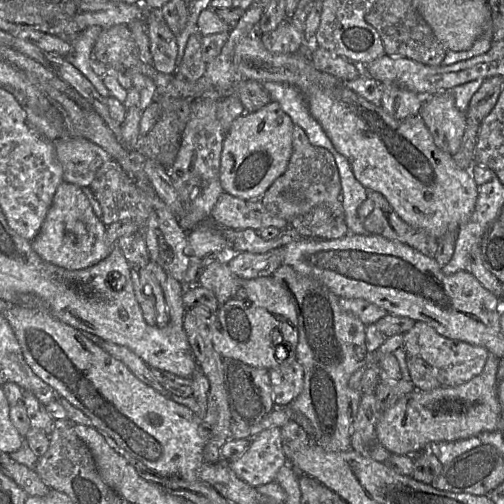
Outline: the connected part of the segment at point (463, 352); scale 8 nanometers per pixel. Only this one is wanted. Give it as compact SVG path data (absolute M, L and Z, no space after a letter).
M422 321L403 334L403 347L409 356L425 360L436 372L442 386L458 386L479 375L488 360L486 348L440 335L433 327Z

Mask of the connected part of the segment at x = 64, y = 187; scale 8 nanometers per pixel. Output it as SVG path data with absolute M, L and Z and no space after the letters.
M62 181L54 196L45 220L31 241L32 249L45 261L70 269L85 269L104 259L112 245L105 238L106 225L94 214L92 207L74 184Z

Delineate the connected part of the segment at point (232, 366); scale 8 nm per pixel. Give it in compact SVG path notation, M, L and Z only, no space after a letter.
M223 358L222 361L232 422L247 426L259 423L275 406L269 370L252 367L232 358Z

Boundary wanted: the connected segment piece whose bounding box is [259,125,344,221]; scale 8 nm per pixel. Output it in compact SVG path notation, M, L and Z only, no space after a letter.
M298 125L293 128L292 144L292 154L285 172L259 198L264 207L288 221L305 215L316 206L329 209L332 217L344 218L341 181L333 155L323 147L312 145L305 131Z

